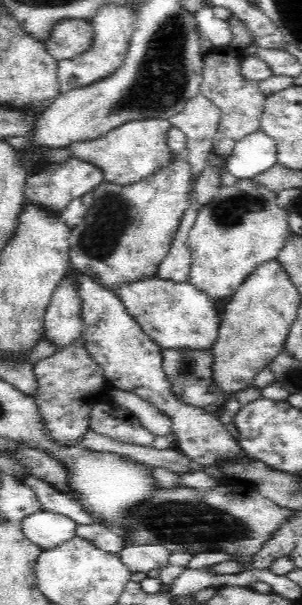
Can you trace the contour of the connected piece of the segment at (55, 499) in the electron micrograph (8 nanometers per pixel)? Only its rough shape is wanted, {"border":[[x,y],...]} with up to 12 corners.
{"border":[[36,476],[24,483],[45,511],[69,517],[80,526],[92,519],[71,496]]}

